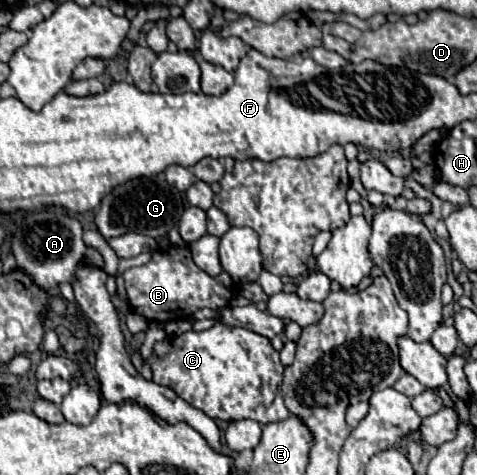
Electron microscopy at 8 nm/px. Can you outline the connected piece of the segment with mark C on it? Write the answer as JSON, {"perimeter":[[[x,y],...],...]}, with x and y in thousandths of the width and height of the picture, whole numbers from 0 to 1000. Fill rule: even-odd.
{"perimeter":[[[451,682],[426,699],[396,695],[367,712],[346,712],[321,728],[304,766],[317,771],[325,808],[358,817],[375,838],[447,884],[526,880],[543,893],[564,893],[606,876],[589,834],[593,766],[585,741],[556,707],[518,691]]]}

